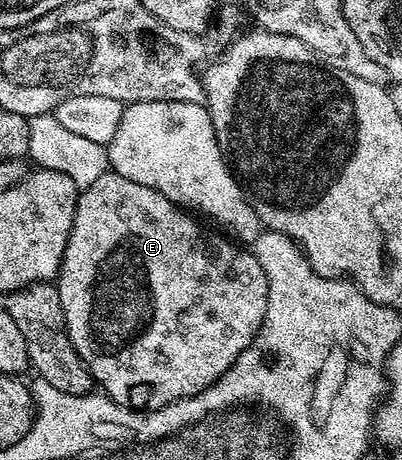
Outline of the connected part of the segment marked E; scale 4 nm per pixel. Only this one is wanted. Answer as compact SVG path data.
M110 170L101 174L101 178L93 182L93 186L80 191L69 242L65 246L65 254L57 277L61 310L67 323L67 337L71 339L71 345L91 371L92 381L98 387L100 384L103 387L100 389L110 396L111 401L123 408L156 412L173 402L201 394L201 390L220 380L225 370L233 366L235 359L255 341L256 334L261 330L261 322L265 318L265 306L269 302L269 282L265 278L265 270L261 270L261 262L257 262L254 251L247 249L246 252L243 249L246 247L232 242L218 231L206 232L198 222L200 223L190 211L165 198L157 190L141 186L137 182L129 182L129 178L121 178L121 174Z

